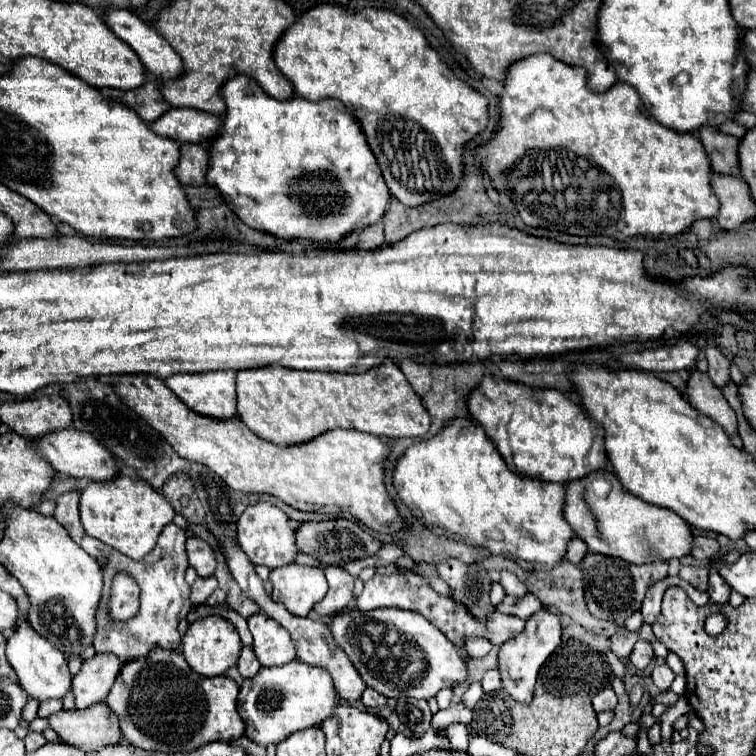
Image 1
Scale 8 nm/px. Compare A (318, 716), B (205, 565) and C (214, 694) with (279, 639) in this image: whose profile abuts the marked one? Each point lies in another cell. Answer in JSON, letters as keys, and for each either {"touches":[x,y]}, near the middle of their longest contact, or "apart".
{"A":{"touches":[279,665]},"B":"apart","C":"apart"}

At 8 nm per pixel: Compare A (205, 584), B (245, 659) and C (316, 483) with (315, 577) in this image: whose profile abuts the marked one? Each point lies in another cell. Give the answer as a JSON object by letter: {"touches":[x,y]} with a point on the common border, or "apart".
{"A":"apart","B":"apart","C":"apart"}

